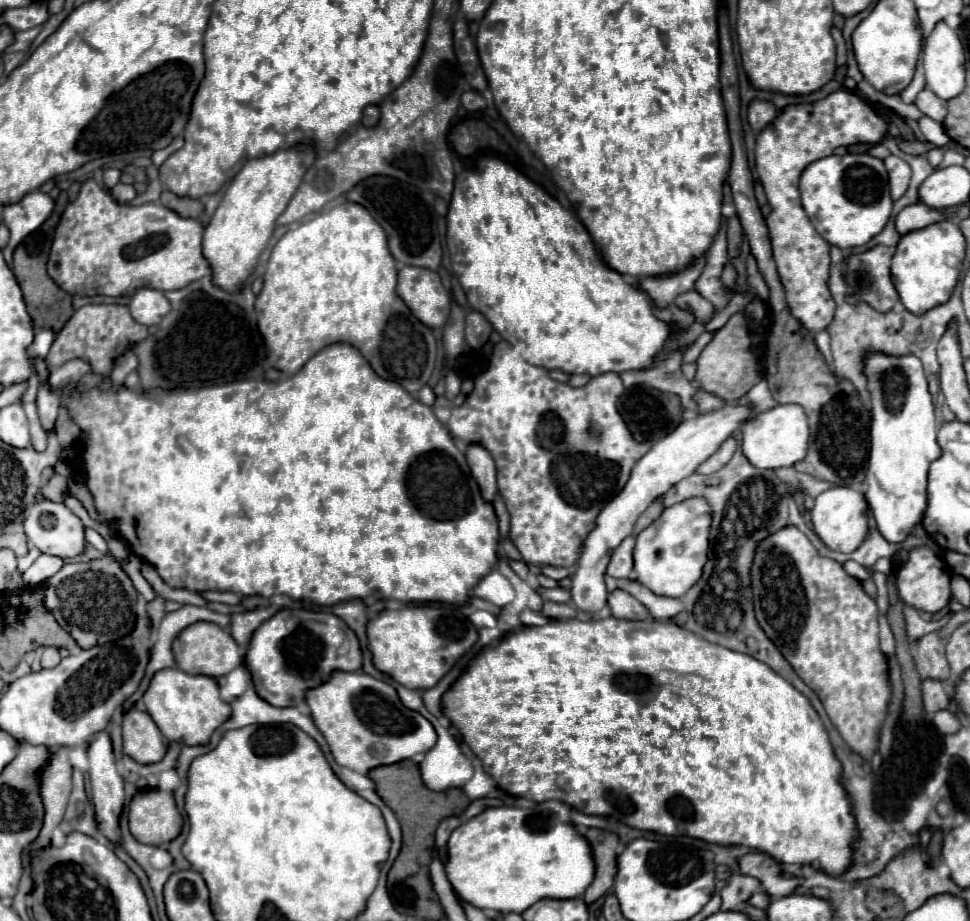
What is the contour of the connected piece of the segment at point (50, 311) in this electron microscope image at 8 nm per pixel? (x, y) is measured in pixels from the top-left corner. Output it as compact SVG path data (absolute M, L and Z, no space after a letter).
M20 244L14 252L14 274L16 274L16 280L24 292L24 302L26 302L26 308L32 316L32 322L34 322L34 328L44 328L44 326L50 326L54 328L54 332L60 332L62 326L66 324L66 320L72 316L74 308L72 308L72 296L68 292L64 292L48 274L46 274L46 258L48 258L48 252L46 250L40 250L36 254L30 252L30 248L26 244Z

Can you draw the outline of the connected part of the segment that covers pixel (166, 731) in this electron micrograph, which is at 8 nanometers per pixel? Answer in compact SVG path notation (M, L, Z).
M178 668L156 672L142 700L164 738L188 746L206 744L210 740L210 734L226 720L226 716L230 716L230 706L220 700L218 684L214 678L190 676Z

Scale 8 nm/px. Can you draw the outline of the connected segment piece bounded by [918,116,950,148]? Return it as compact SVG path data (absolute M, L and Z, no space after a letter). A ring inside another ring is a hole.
M922 116L922 118L918 120L918 124L920 124L920 132L924 134L924 138L926 138L930 144L942 148L942 146L946 146L946 144L950 142L950 136L944 132L944 128L942 128L938 122L930 120L928 116Z

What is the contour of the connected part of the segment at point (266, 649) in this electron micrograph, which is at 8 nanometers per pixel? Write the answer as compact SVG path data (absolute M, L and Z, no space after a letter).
M280 610L258 632L254 632L246 656L246 668L252 674L256 692L272 706L298 706L308 688L330 678L334 670L362 670L362 648L354 630L330 612Z

